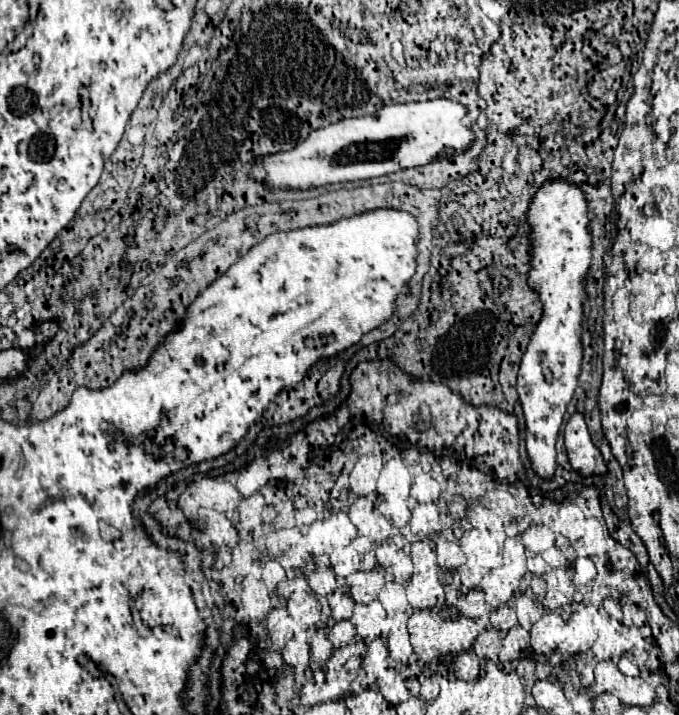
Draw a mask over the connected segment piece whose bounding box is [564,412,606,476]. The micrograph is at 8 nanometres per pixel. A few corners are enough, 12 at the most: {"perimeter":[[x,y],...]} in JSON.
{"perimeter":[[580,412],[564,430],[570,464],[584,476],[604,474],[606,462]]}

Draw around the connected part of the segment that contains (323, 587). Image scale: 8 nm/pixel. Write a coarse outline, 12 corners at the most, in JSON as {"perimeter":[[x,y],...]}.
{"perimeter":[[327,555],[310,556],[316,569],[307,577],[316,596],[336,599],[336,576]]}

